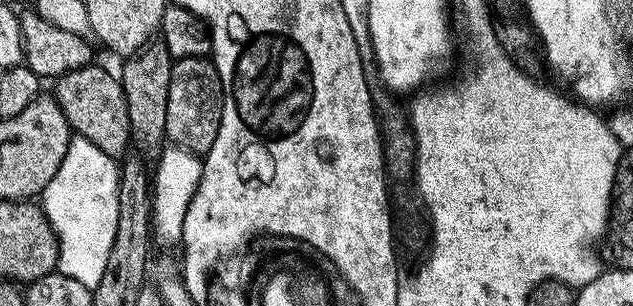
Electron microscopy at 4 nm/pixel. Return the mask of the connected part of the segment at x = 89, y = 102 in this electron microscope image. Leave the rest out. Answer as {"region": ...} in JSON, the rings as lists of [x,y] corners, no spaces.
{"region":[[[94,62],[56,77],[55,98],[74,133],[95,142],[95,146],[108,156],[121,158],[131,148],[127,98],[124,97],[120,79],[114,73],[112,76],[107,69],[100,68],[99,64]]]}

